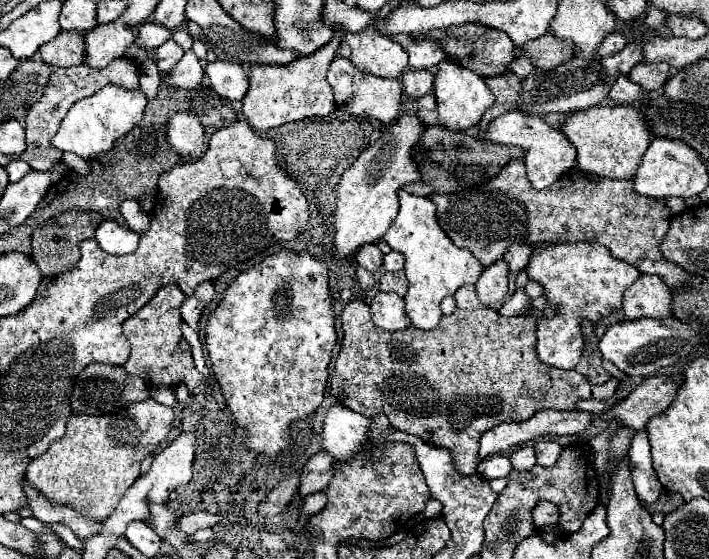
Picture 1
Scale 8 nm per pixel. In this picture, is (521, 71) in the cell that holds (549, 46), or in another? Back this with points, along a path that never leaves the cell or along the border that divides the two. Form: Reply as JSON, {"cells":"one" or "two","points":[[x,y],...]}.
{"cells":"two","points":[[516,56],[528,56],[530,60],[534,63],[536,70]]}

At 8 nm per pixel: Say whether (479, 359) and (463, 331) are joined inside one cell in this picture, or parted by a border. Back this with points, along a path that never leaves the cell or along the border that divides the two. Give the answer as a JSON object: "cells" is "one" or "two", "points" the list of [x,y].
{"cells":"one","points":[[473,354]]}

